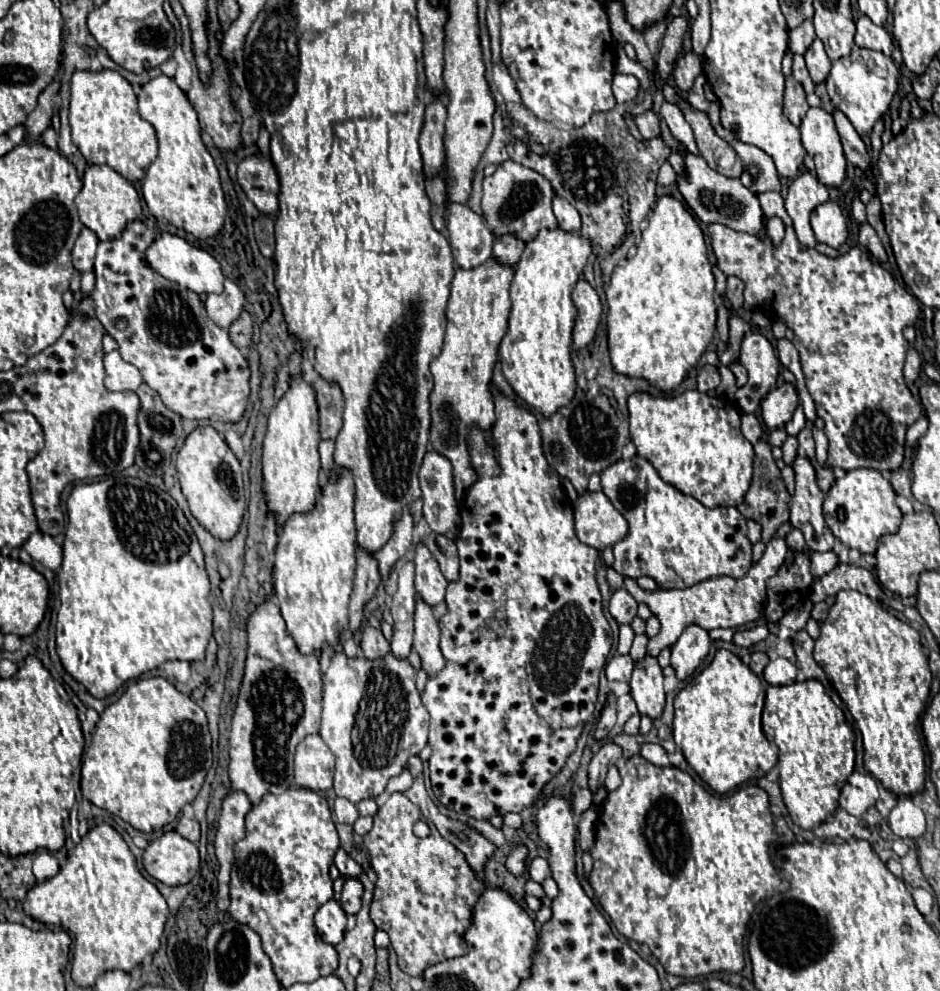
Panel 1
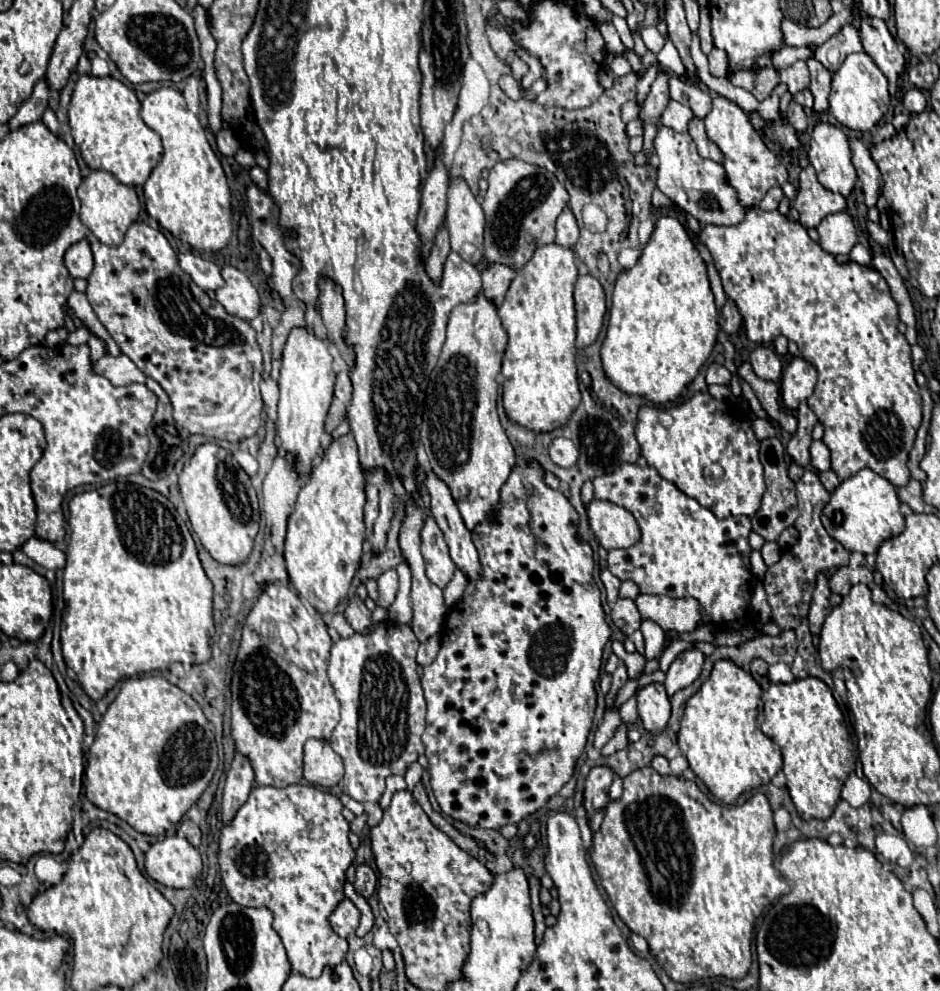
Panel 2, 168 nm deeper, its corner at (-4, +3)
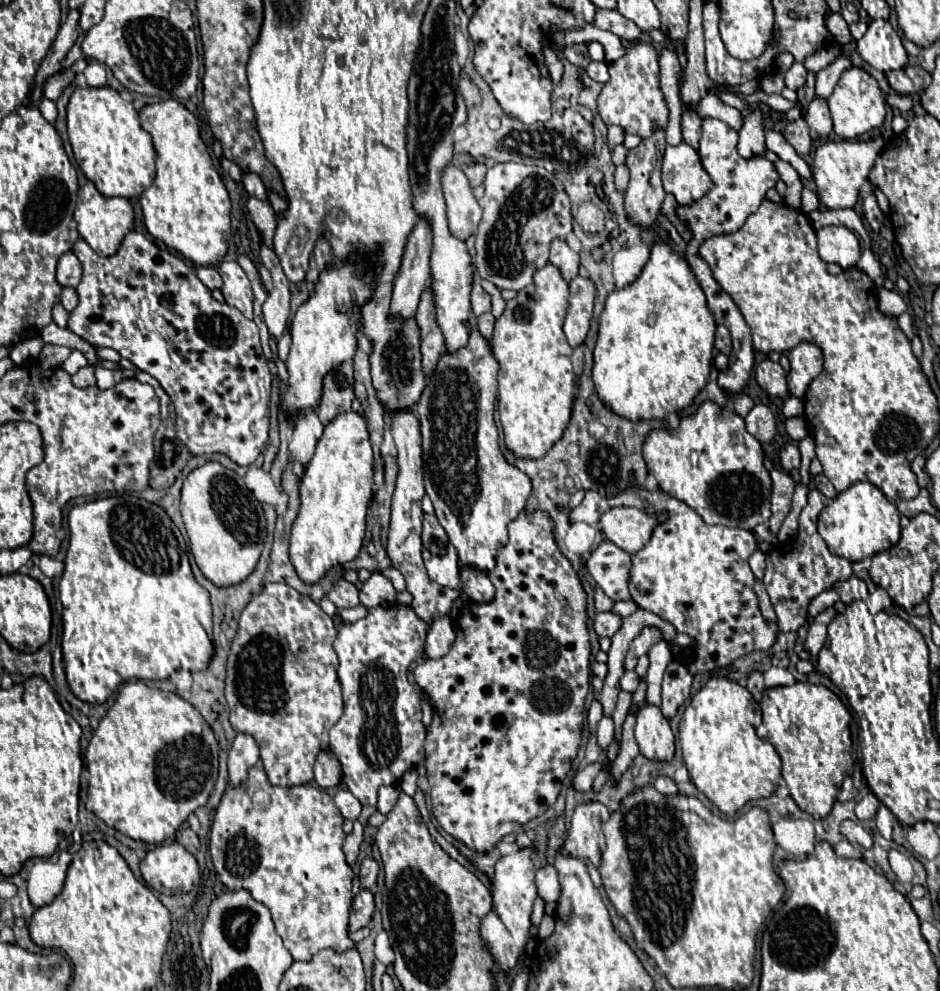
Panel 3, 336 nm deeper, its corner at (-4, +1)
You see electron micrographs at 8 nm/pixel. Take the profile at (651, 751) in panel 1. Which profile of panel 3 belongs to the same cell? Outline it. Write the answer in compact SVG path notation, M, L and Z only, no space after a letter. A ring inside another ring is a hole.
M658 777L658 779L654 781L654 787L656 787L660 793L668 793L668 795L672 795L672 793L678 791L678 789L676 789L676 783L674 783L670 777Z

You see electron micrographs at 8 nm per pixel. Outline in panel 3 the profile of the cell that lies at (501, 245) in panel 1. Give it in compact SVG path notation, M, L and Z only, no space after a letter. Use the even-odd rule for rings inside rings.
M482 313L480 317L476 317L476 325L480 329L480 333L490 339L492 337L492 329L494 329L494 315L492 313Z

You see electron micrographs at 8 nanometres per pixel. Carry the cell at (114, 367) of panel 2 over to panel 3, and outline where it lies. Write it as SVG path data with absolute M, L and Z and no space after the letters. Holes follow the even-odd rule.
M92 365L82 367L76 375L72 375L72 383L74 383L76 387L94 387L94 385L96 385L94 367L92 367Z

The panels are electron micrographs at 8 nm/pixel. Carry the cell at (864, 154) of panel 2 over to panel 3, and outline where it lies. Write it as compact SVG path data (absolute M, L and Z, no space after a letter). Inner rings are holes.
M870 191L868 197L864 197L864 217L870 223L870 227L878 233L880 227L882 227L882 211L880 211L880 207L876 203L874 191Z

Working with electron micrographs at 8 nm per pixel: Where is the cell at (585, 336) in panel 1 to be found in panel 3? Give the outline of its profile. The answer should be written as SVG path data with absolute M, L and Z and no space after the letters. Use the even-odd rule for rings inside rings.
M576 275L570 281L570 299L568 299L570 307L564 321L564 333L568 337L570 347L582 345L588 335L594 297L596 297L596 285L588 277Z

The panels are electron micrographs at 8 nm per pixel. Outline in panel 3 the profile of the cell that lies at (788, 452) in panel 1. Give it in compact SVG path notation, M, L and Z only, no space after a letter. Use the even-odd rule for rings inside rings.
M792 417L784 425L786 425L788 435L792 439L796 439L796 441L800 441L800 439L804 439L808 435L808 425L806 425L806 421L802 417Z

